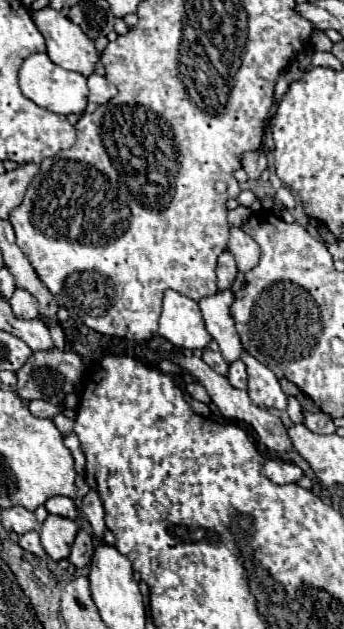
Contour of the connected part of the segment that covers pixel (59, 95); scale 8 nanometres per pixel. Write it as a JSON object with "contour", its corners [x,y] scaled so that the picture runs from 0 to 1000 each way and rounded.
{"contour":[[[102,84],[84,87],[61,110],[55,110],[55,138],[61,148],[73,154],[84,154],[96,164],[108,164],[113,170],[154,176],[154,180],[177,180],[177,183],[201,183],[201,180],[241,180],[247,167],[253,167],[253,126],[235,116],[218,113],[195,113],[172,103],[160,103],[137,84]]]}

